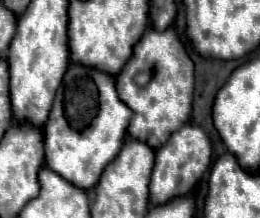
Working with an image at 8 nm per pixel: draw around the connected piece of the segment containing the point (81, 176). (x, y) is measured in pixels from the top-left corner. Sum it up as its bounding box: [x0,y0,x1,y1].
[44,63,132,189]

